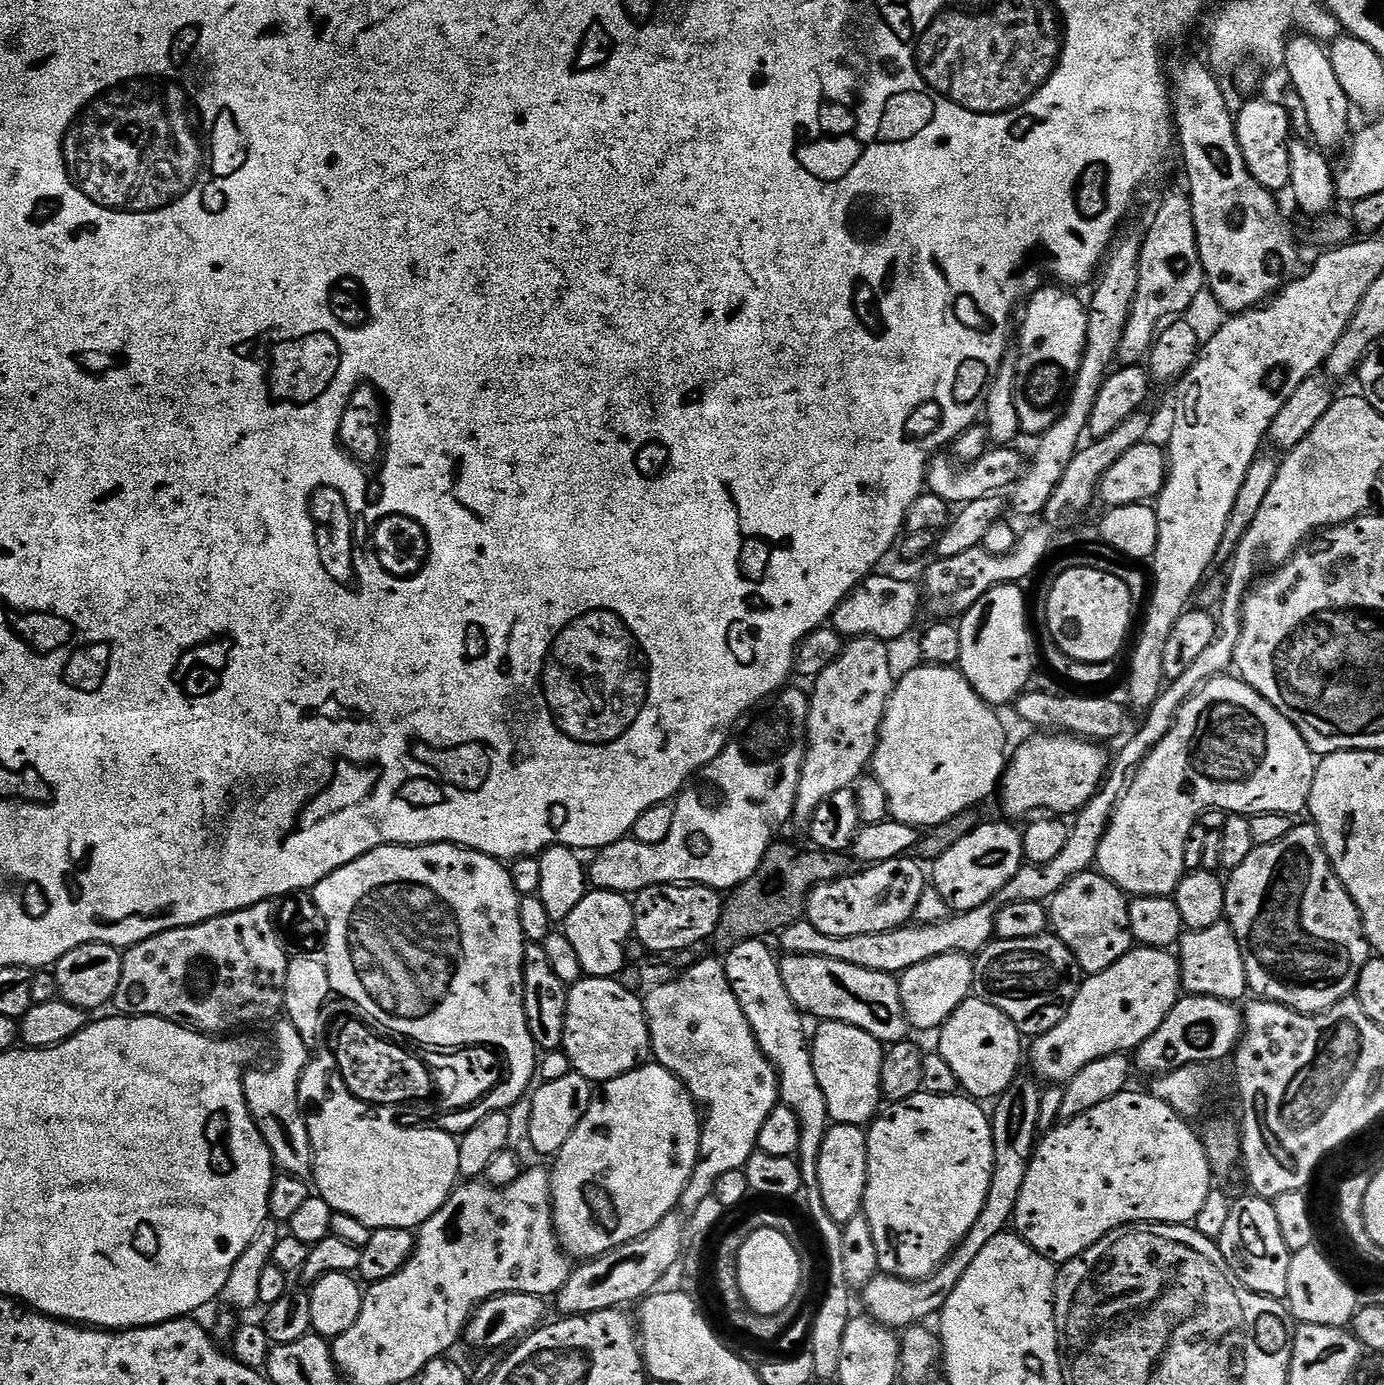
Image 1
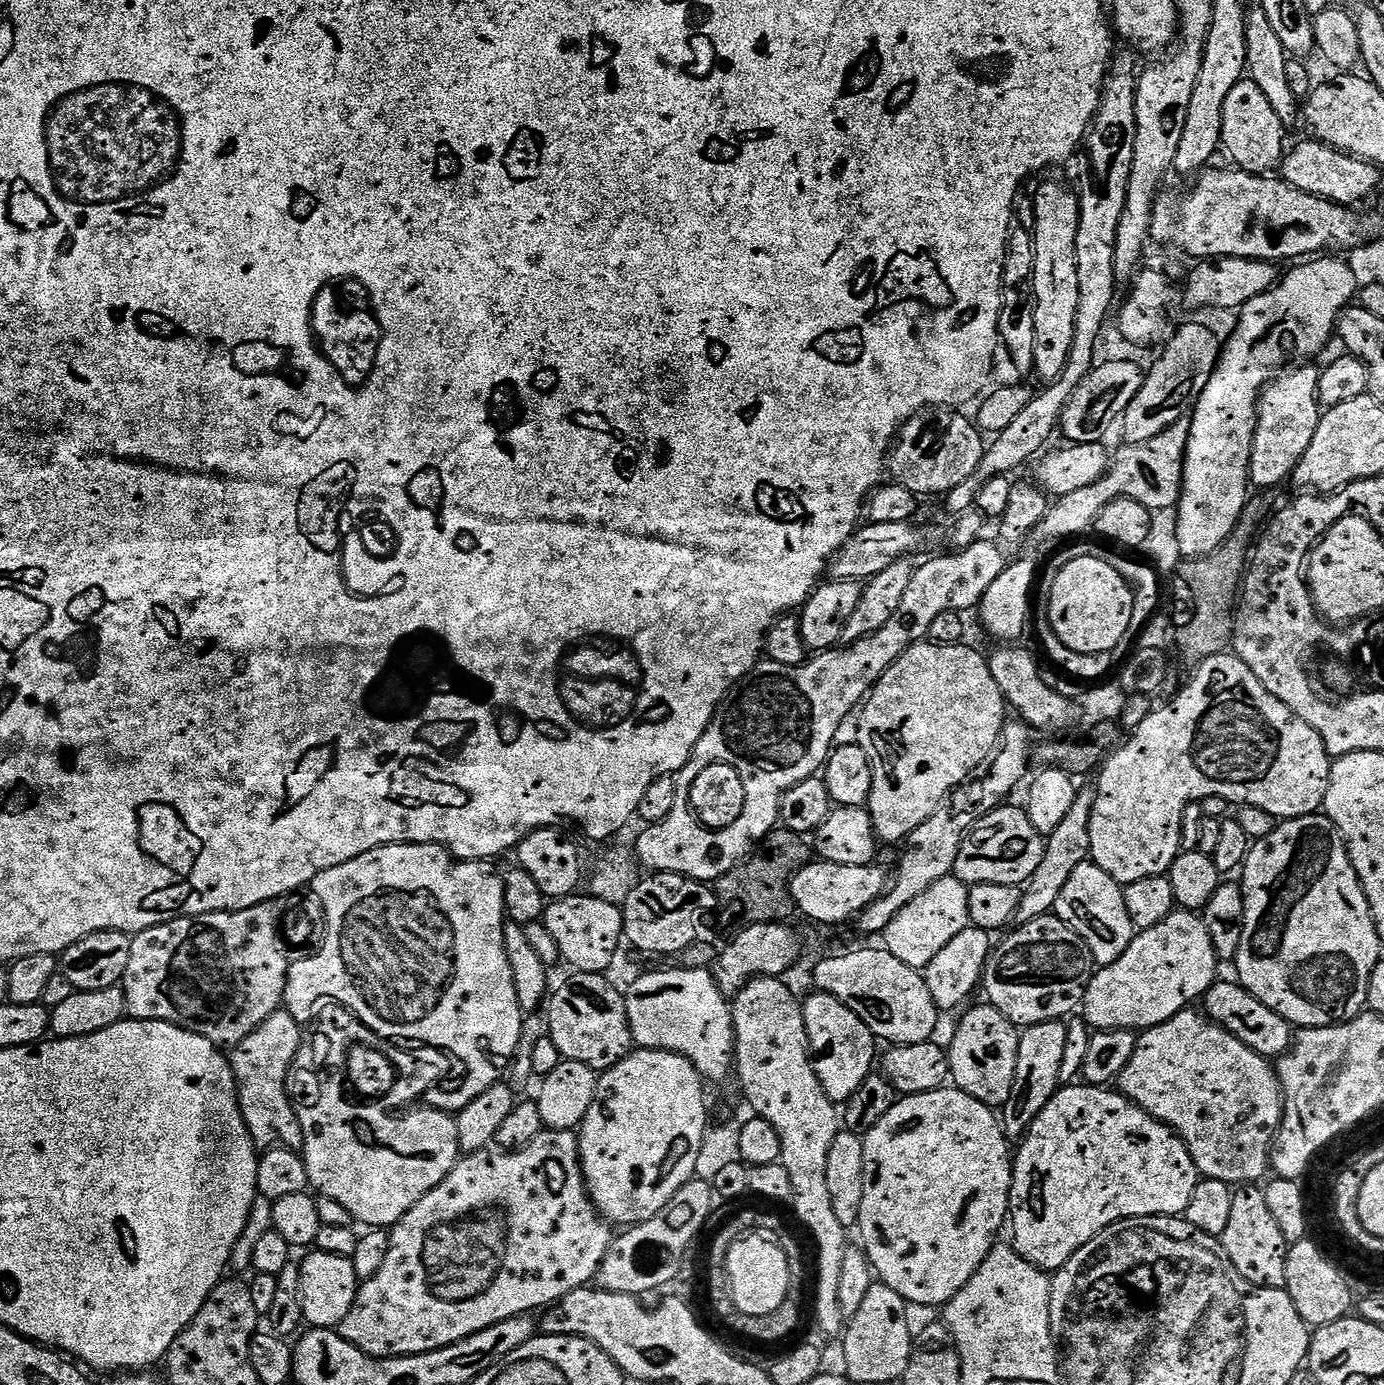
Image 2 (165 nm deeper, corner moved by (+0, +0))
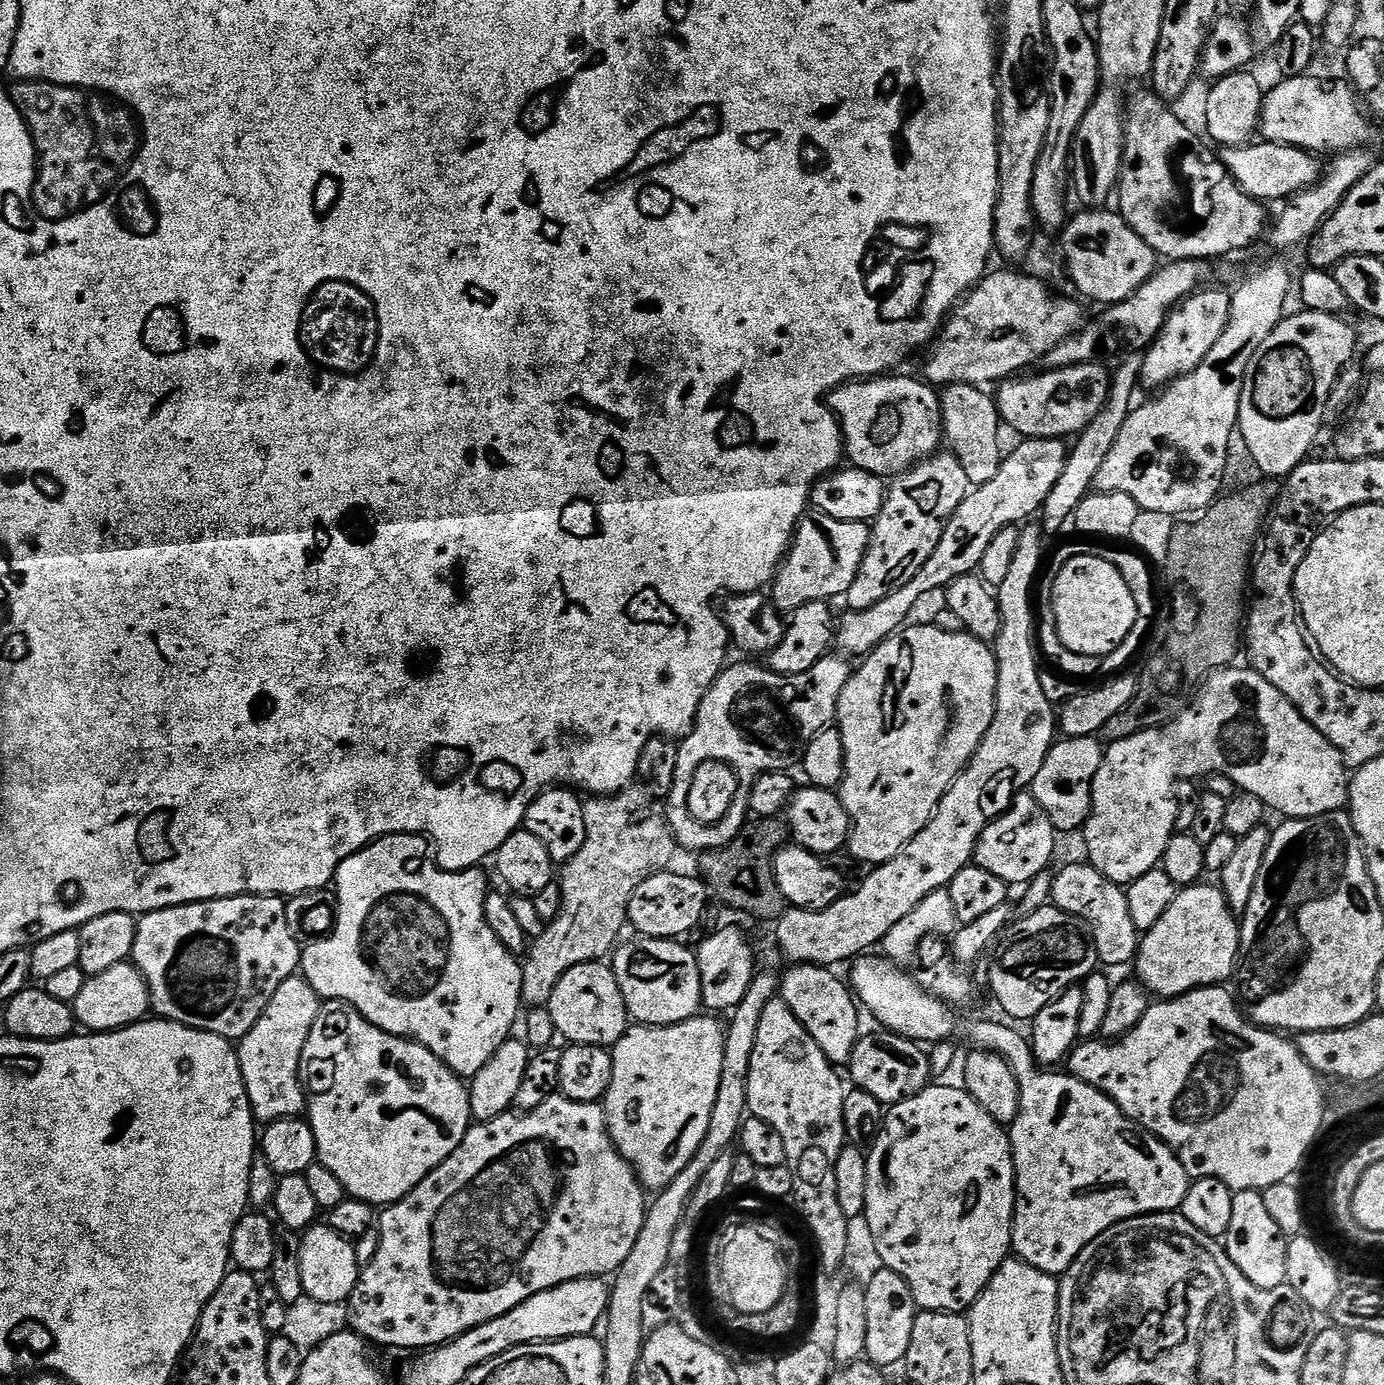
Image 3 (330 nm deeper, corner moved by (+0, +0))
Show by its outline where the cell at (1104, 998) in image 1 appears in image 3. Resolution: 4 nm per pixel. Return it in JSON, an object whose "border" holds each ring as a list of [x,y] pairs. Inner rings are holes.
{"border":[[[1197,882],[1179,889],[1170,902],[1170,910],[1158,918],[1151,930],[1143,933],[1134,961],[1135,979],[1143,984],[1153,997],[1171,998],[1192,992],[1196,988],[1211,988],[1223,985],[1238,968],[1240,959],[1240,925],[1237,913],[1226,902],[1224,891],[1215,883]]]}

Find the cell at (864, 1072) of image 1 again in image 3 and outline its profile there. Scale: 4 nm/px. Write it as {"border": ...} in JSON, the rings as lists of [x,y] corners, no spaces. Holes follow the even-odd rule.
{"border":[[[797,964],[789,967],[788,973],[783,973],[780,982],[779,995],[788,1003],[790,1010],[798,1018],[798,1022],[802,1022],[802,1026],[810,1034],[810,1038],[814,1038],[814,1042],[818,1042],[818,1046],[822,1046],[822,1054],[826,1054],[826,1058],[832,1065],[847,1065],[852,1059],[857,1042],[860,1041],[862,1029],[860,1029],[861,1009],[858,1007],[857,1001],[854,999],[854,993],[847,983],[844,984],[835,976],[833,969],[828,966],[818,964]]]}

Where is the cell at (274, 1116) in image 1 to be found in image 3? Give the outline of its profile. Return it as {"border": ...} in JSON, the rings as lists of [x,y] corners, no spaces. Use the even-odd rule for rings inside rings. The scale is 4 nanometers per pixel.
{"border":[[[297,974],[291,976],[274,993],[274,998],[270,998],[270,1006],[254,1022],[254,1030],[246,1034],[238,1042],[238,1051],[240,1054],[240,1069],[242,1078],[246,1086],[246,1094],[252,1103],[252,1113],[256,1115],[257,1121],[261,1125],[267,1126],[273,1124],[275,1120],[294,1120],[303,1117],[306,1112],[306,1088],[302,1083],[302,1050],[310,1038],[310,1030],[314,1022],[322,1011],[322,1001],[320,995],[310,986],[310,982],[305,980],[303,975]]]}

